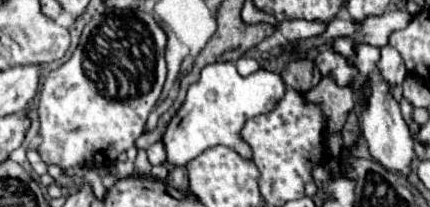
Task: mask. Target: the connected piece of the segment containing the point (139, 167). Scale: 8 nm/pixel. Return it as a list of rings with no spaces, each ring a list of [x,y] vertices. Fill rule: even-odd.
[[[138,149],[136,161],[134,161],[134,173],[148,177],[148,175],[150,175],[150,169],[152,169],[152,165],[150,165],[148,159],[146,159],[146,151],[144,151],[144,149]]]

